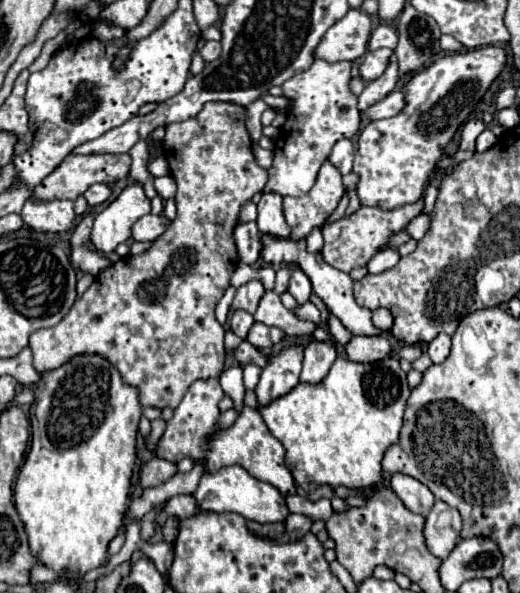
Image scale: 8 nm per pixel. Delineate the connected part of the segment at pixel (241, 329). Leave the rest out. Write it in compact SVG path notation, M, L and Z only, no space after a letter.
M235 311L233 317L231 317L229 327L231 327L231 331L233 331L237 337L245 339L253 323L255 323L255 319L253 319L251 313L247 313L247 311Z

